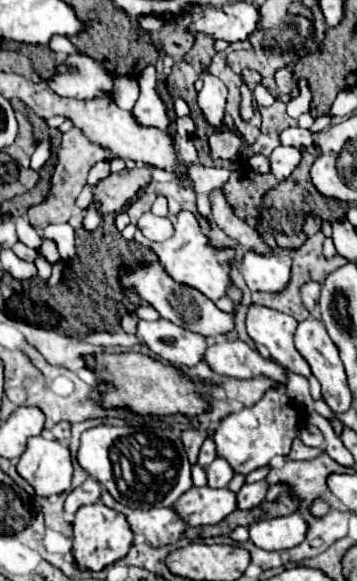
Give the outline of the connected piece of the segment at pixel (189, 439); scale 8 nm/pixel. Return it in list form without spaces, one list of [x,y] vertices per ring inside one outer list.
[[[188,429],[188,431],[184,431],[182,433],[182,443],[184,443],[184,449],[188,451],[188,461],[192,463],[192,465],[196,465],[196,457],[198,457],[198,451],[200,451],[200,445],[202,445],[202,441],[206,439],[206,437],[210,437],[212,435],[212,431],[206,431],[206,433],[198,433],[196,429]]]

